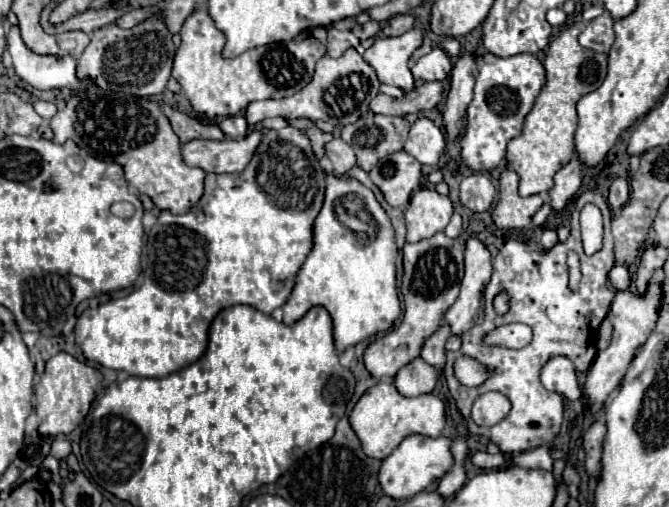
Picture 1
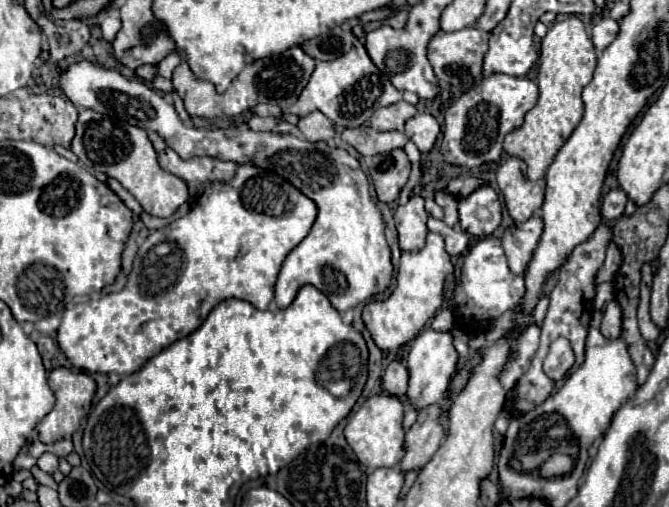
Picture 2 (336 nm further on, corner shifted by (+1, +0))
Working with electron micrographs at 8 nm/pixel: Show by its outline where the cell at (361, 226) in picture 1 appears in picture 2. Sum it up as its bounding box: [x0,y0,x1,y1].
[61,61,391,311]

